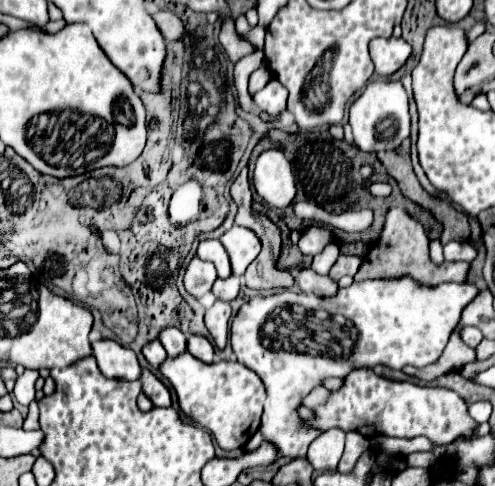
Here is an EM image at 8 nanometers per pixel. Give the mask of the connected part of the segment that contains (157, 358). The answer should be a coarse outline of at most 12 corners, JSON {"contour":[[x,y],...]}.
{"contour":[[152,340],[152,346],[144,352],[154,368],[164,362],[166,352],[160,340]]}

